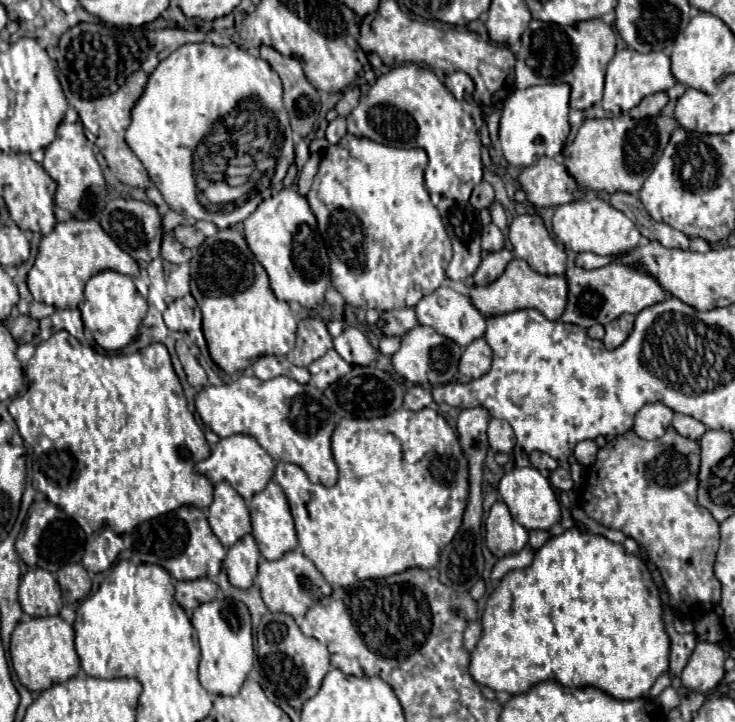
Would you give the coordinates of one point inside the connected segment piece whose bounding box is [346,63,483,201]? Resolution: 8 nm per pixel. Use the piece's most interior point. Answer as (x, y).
(408, 107)

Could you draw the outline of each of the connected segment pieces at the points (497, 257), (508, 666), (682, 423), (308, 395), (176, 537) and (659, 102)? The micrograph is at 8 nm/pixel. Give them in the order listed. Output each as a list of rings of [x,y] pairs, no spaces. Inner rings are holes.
[[[502,249],[498,253],[488,253],[481,260],[476,273],[472,275],[474,283],[476,285],[488,285],[488,283],[496,281],[504,273],[504,269],[510,261],[512,261],[512,253],[508,249]]]
[[[576,527],[564,531],[562,535],[550,537],[536,553],[534,553],[534,561],[524,567],[524,569],[516,569],[508,575],[504,575],[504,579],[498,583],[498,587],[494,589],[494,593],[488,597],[486,609],[482,613],[482,637],[472,653],[472,661],[470,661],[470,673],[474,677],[476,683],[486,685],[494,691],[506,691],[510,695],[518,695],[518,693],[526,693],[528,689],[532,689],[536,683],[542,681],[558,681],[566,687],[596,687],[600,691],[604,691],[606,695],[620,699],[620,701],[628,701],[628,699],[638,699],[644,697],[650,687],[654,685],[654,681],[668,671],[668,653],[670,653],[670,637],[664,629],[664,617],[662,617],[662,601],[660,601],[660,593],[656,583],[652,581],[650,569],[644,565],[642,559],[638,559],[632,553],[626,553],[624,545],[620,543],[612,543],[606,537],[594,535],[594,533],[586,533],[580,531]]]
[[[674,415],[674,421],[672,421],[672,425],[674,425],[674,429],[680,433],[680,435],[684,435],[684,437],[688,437],[688,439],[700,439],[702,435],[704,435],[704,431],[706,431],[706,427],[700,423],[700,421],[696,421],[694,417],[688,417],[688,415]]]
[[[242,375],[230,385],[204,387],[196,395],[196,411],[204,425],[218,437],[230,437],[234,433],[250,435],[274,461],[298,465],[312,483],[332,487],[338,479],[330,449],[336,423],[332,419],[330,401],[314,385],[300,385],[290,377],[258,381],[252,375]]]
[[[180,507],[140,525],[134,531],[134,559],[138,563],[156,563],[170,571],[178,581],[214,577],[220,573],[224,557],[226,549],[212,533],[206,515],[198,507]]]
[[[656,93],[656,95],[644,97],[644,101],[636,109],[638,109],[640,117],[654,117],[664,109],[666,103],[668,103],[668,95],[666,93]]]

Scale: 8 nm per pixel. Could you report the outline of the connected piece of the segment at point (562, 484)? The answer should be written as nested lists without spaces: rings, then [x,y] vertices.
[[[558,467],[556,471],[550,473],[550,483],[556,487],[556,489],[562,489],[562,491],[570,491],[574,487],[574,481],[570,477],[570,471]]]

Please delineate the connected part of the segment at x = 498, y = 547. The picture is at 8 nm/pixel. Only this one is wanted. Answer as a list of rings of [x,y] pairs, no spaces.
[[[498,501],[492,505],[490,515],[486,519],[486,545],[500,559],[510,553],[518,553],[528,543],[528,531],[516,523],[504,505]]]

